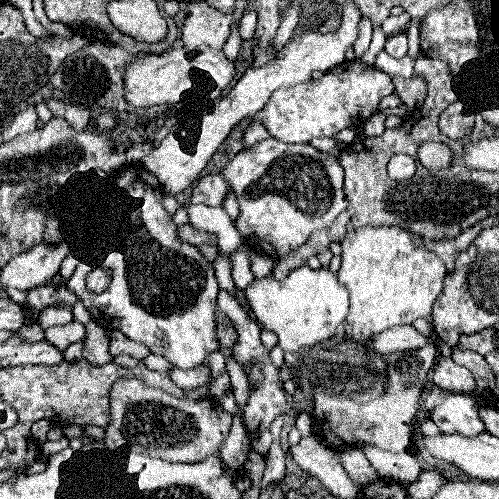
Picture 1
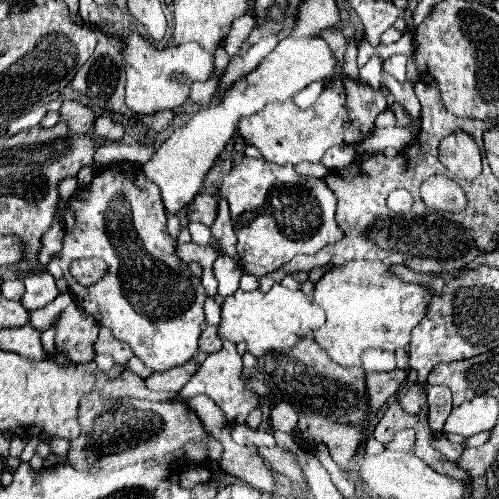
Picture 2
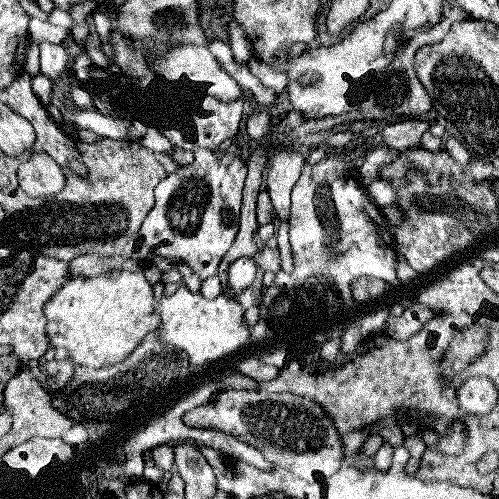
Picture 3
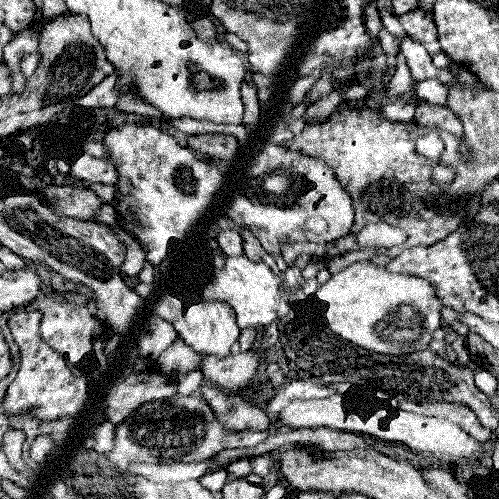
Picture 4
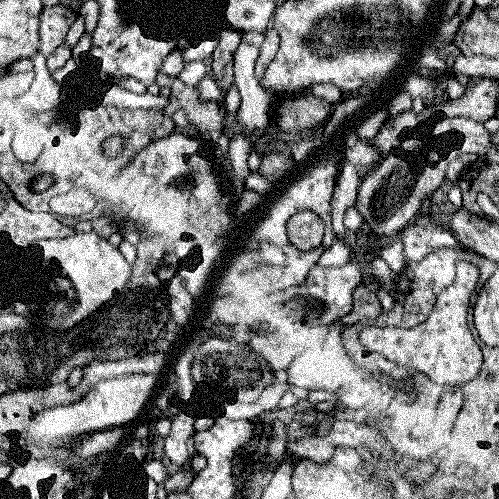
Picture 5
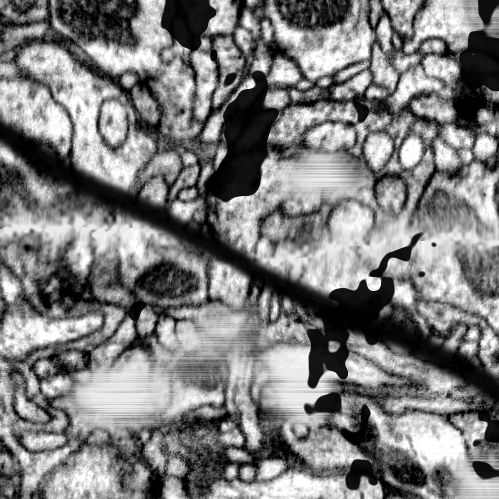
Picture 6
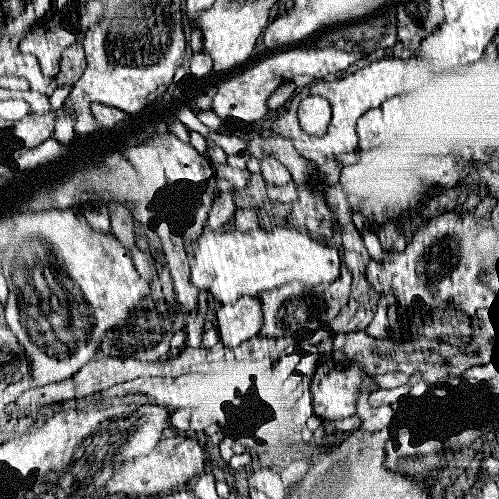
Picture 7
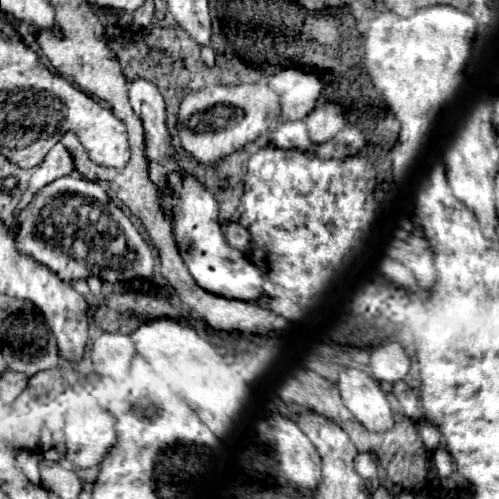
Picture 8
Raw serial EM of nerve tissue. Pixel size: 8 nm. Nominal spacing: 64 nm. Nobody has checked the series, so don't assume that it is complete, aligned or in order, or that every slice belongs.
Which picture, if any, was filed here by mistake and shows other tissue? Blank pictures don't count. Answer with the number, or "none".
8

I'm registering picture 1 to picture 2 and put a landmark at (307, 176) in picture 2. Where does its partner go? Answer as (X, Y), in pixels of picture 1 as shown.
(314, 148)

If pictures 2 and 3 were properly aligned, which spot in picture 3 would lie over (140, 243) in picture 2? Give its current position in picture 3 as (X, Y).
(314, 257)

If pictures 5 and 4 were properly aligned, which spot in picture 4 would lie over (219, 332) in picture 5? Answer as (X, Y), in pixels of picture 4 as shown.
(189, 389)

